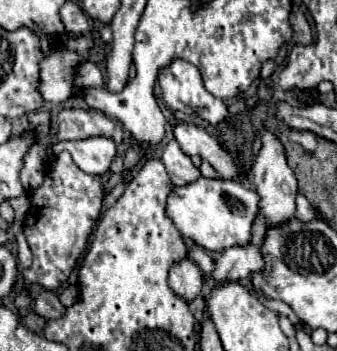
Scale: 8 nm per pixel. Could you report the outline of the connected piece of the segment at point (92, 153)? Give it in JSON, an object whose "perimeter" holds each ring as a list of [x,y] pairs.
{"perimeter":[[[88,137],[80,141],[62,141],[66,151],[70,151],[74,163],[90,175],[106,175],[110,163],[116,155],[116,143],[108,137]]]}

